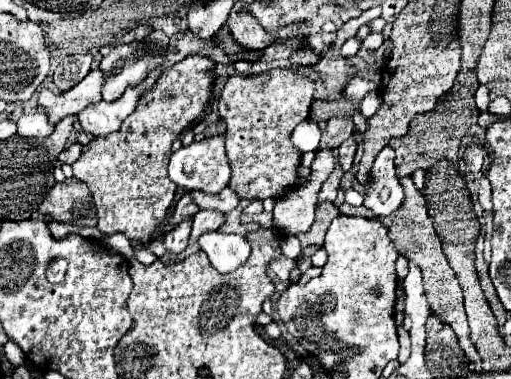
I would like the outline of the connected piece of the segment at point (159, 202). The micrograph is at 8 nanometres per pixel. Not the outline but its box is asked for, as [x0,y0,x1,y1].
[72,56,216,246]

